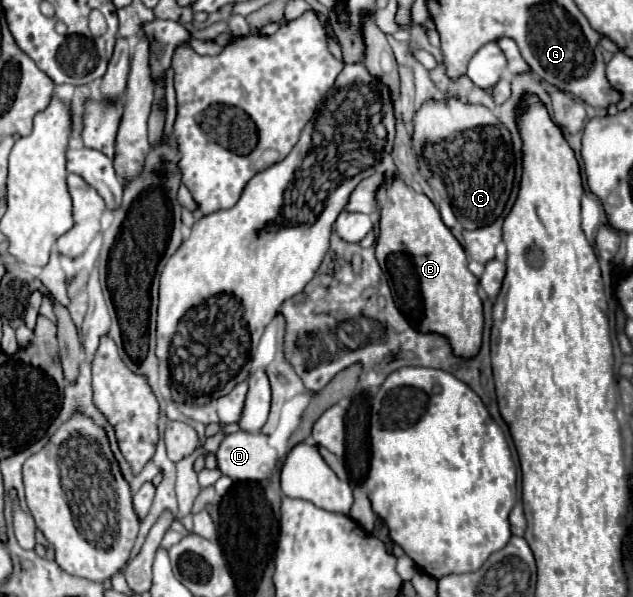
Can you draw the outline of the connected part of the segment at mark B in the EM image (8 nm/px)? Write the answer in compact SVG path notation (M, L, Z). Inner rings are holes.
M399 173L385 175L385 181L377 187L379 205L379 237L377 237L377 261L389 279L395 305L409 319L417 331L435 331L451 341L453 353L459 357L473 357L481 347L483 333L483 305L477 295L477 277L467 269L467 255L449 227L443 223L433 201L407 185Z

